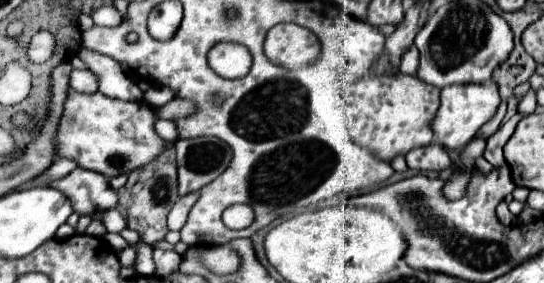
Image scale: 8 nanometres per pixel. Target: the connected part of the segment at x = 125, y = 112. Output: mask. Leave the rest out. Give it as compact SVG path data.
M70 90L60 122L58 148L76 148L76 162L80 168L100 172L106 178L130 174L134 168L146 166L166 150L166 142L154 130L156 120L158 116L154 108L150 108L150 104L146 106L144 100L124 102L100 92L78 94Z

